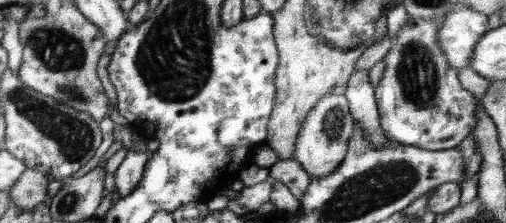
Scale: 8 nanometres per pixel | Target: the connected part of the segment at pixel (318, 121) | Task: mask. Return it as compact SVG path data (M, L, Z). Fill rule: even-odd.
M330 94L322 97L315 108L304 117L303 128L296 138L294 160L312 177L330 175L340 167L340 163L350 152L354 117L350 114L348 99L343 94Z

